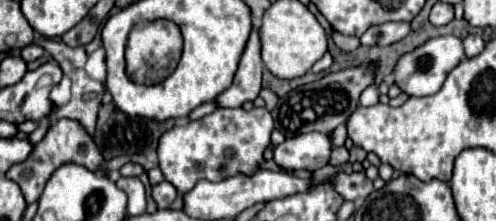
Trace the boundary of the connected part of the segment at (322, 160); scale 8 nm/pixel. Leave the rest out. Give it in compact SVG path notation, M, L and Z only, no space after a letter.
M313 131L285 139L281 145L273 149L273 161L289 171L317 171L329 163L331 151L331 135Z

